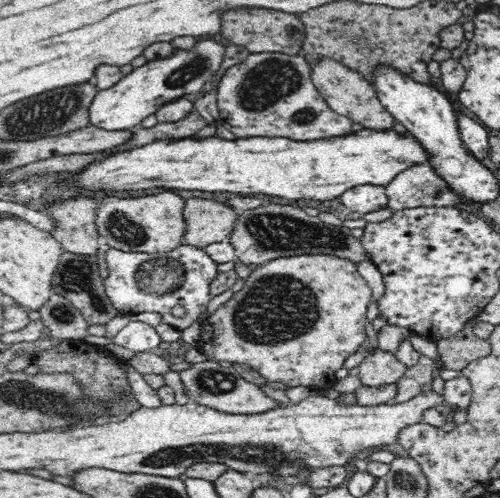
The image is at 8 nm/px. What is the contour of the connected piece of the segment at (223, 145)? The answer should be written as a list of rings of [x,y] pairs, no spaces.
[[[363,127],[346,135],[322,138],[319,140],[301,141],[287,138],[267,136],[247,136],[237,140],[204,138],[195,140],[160,139],[141,148],[133,148],[107,156],[107,160],[99,160],[78,174],[78,184],[85,188],[101,188],[109,190],[145,190],[164,186],[181,190],[201,190],[201,192],[234,192],[240,195],[263,194],[278,196],[285,200],[333,200],[339,198],[346,190],[362,184],[374,184],[385,187],[395,176],[411,166],[423,166],[429,163],[431,153],[423,148],[423,144],[411,133],[399,133],[392,128],[371,129]]]

